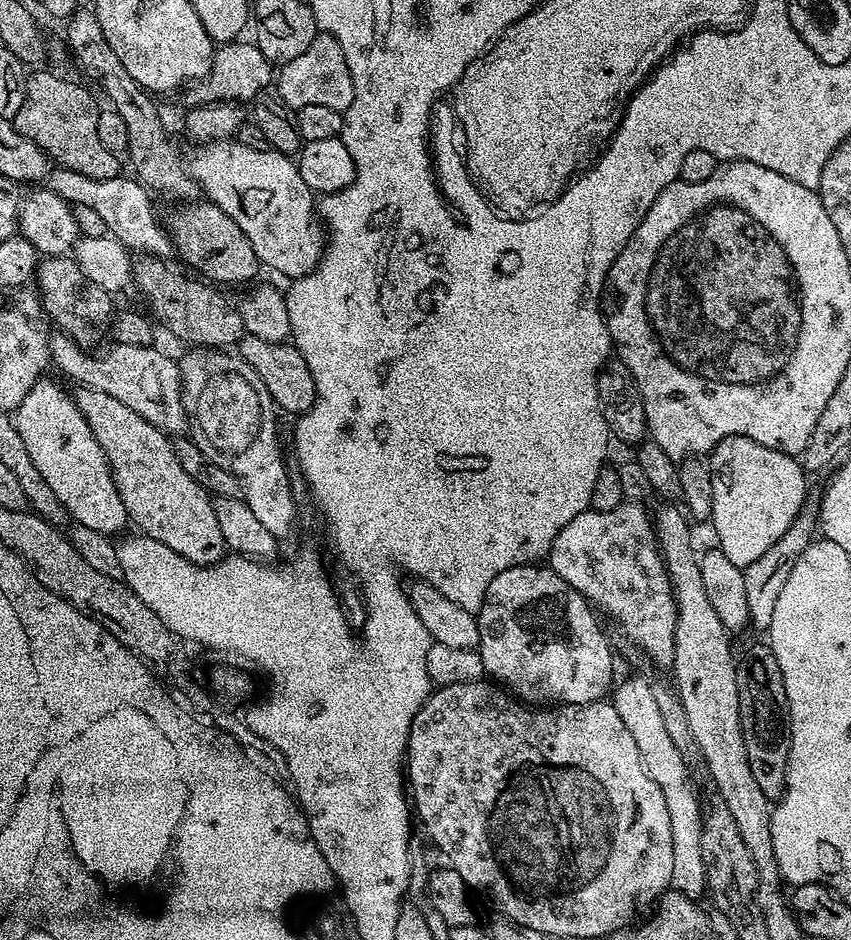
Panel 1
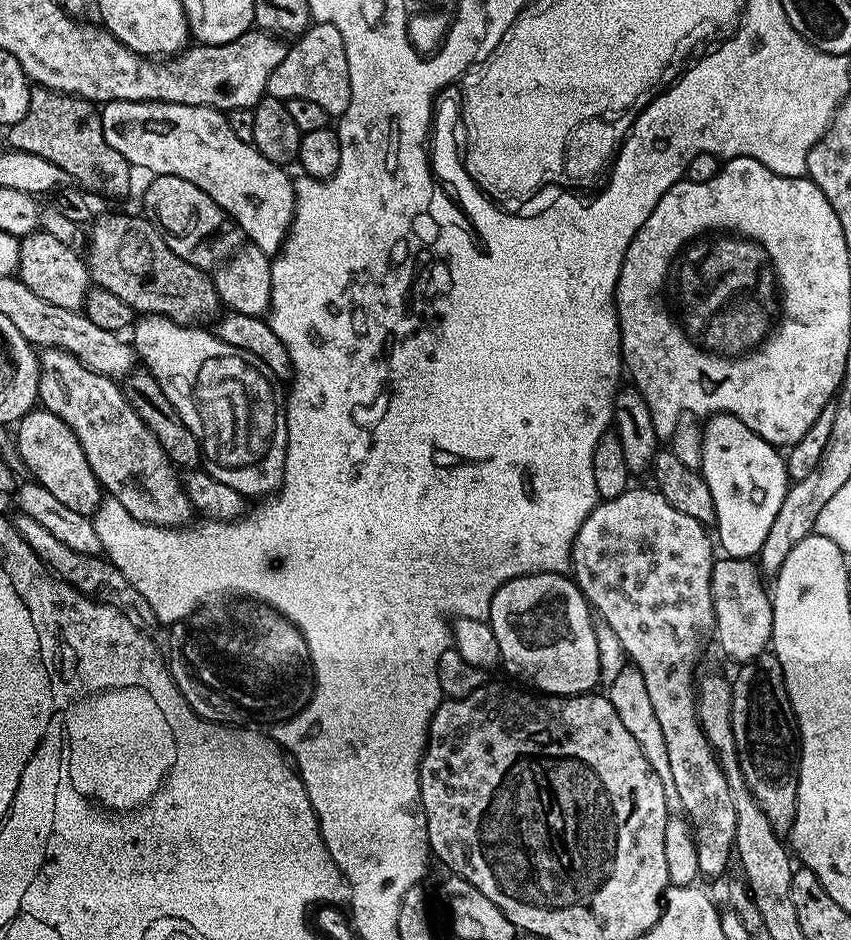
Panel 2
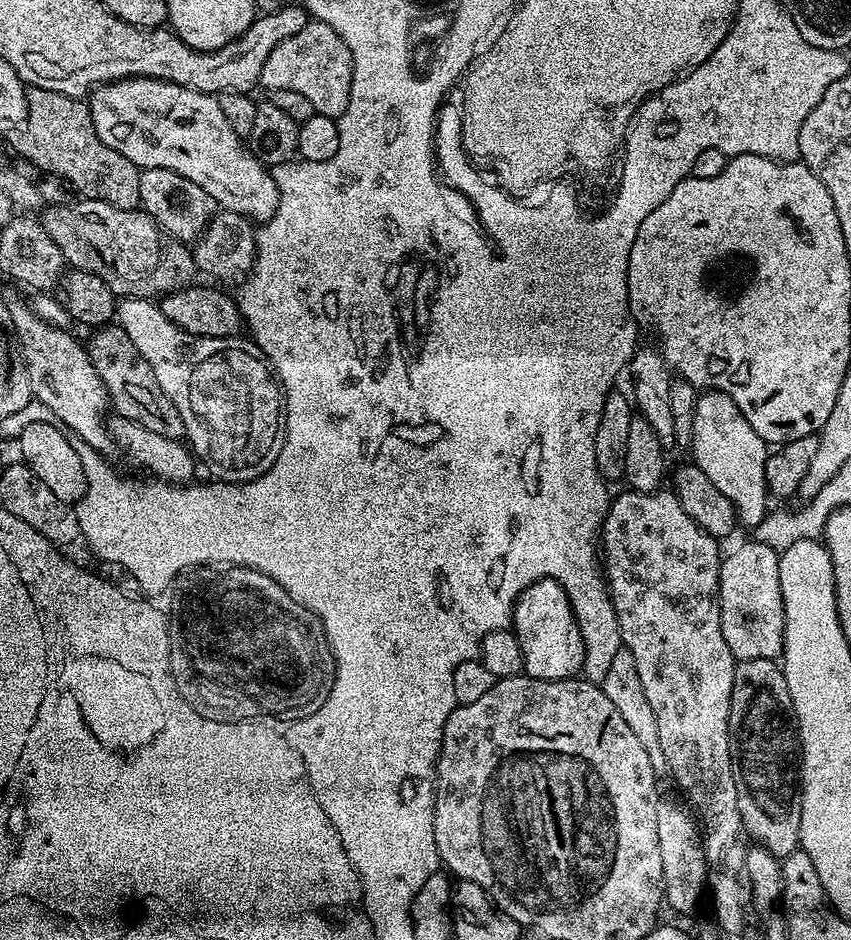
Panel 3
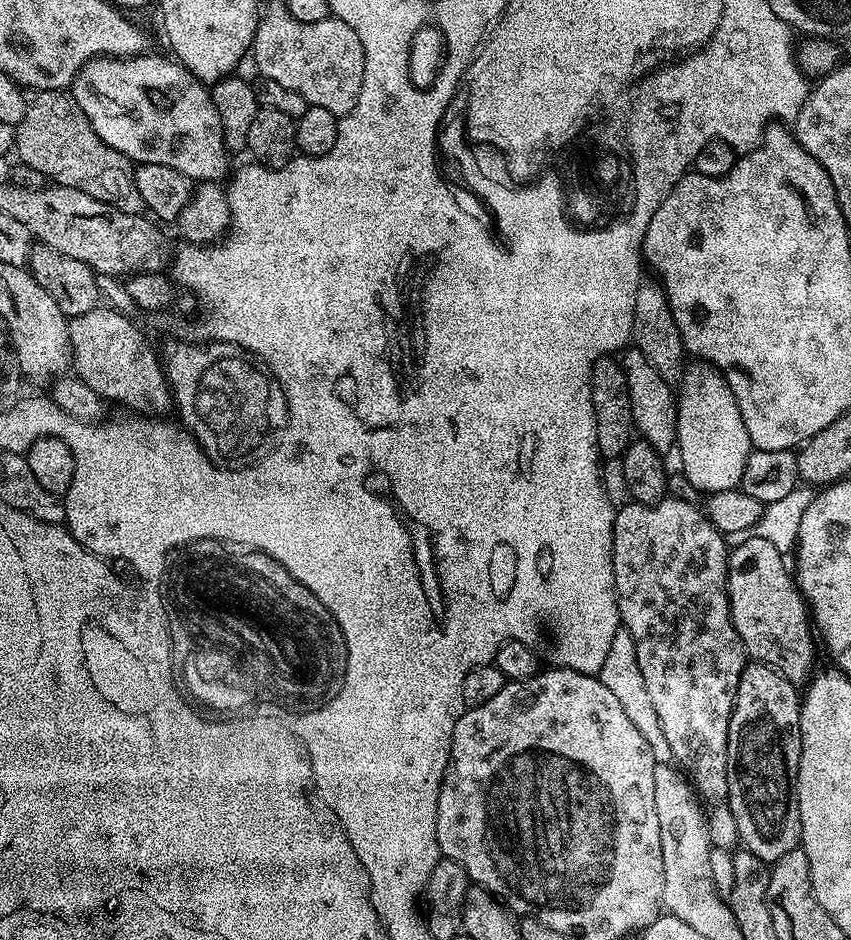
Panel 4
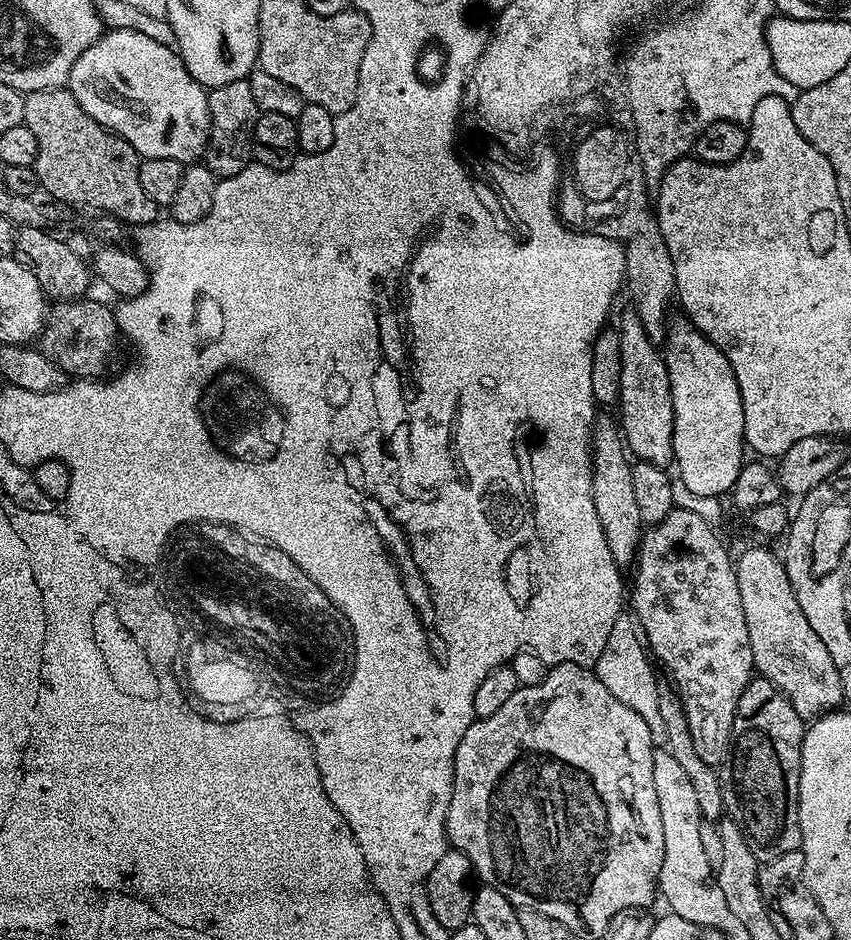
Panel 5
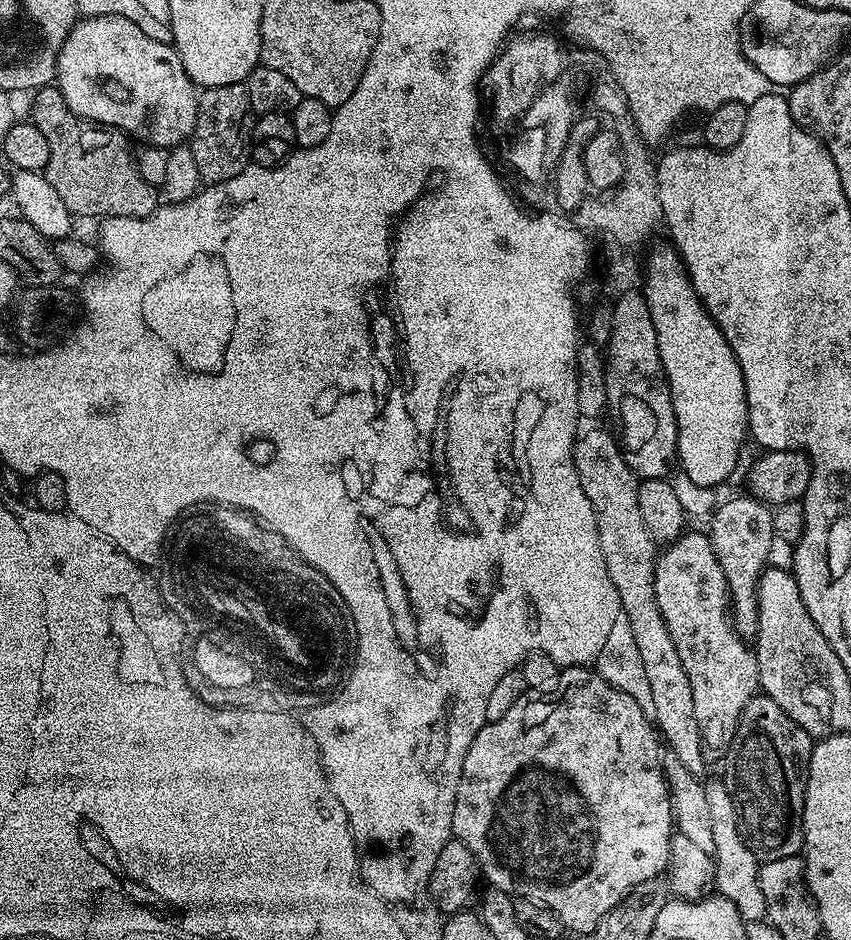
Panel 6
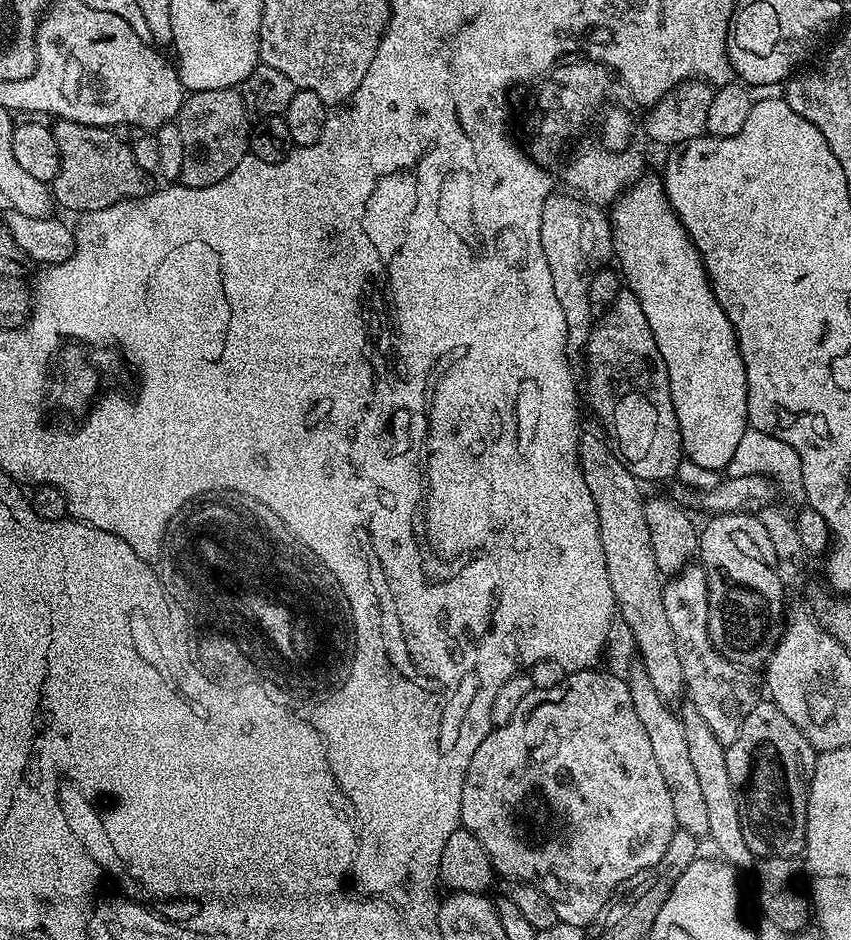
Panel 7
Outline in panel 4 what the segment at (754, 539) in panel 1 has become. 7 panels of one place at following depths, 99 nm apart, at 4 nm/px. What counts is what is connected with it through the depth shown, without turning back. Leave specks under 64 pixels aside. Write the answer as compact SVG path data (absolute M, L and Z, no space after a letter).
M692 362L684 369L676 396L676 443L675 451L680 451L679 471L696 487L697 493L711 494L730 490L739 485L742 470L746 470L748 455L753 452L750 434L746 434L746 422L742 418L742 410L738 410L738 402L734 398L734 390L726 382L726 378L713 364Z

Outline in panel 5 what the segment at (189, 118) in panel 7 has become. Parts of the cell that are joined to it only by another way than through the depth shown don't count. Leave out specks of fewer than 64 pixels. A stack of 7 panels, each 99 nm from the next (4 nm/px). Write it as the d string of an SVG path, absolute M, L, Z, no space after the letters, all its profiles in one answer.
M248 80L230 82L208 92L212 122L209 142L205 148L204 163L217 179L233 177L251 161L253 151L252 131L260 115Z

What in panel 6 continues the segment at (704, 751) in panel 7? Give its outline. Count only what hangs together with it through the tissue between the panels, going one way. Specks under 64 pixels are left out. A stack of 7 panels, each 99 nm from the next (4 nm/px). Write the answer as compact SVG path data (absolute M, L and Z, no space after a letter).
M723 779L707 781L704 784L706 790L706 803L710 814L712 835L714 837L714 850L711 853L715 861L715 891L725 896L730 902L734 902L734 910L743 920L765 919L766 898L762 898L762 886L760 885L760 865L756 855L750 850L750 846L742 838L740 823L734 810L734 802L726 790Z

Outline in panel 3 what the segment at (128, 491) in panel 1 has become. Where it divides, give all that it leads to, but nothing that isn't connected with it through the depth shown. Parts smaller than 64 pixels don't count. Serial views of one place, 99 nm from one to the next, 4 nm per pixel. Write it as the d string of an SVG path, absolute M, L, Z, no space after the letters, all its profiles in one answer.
M9 299L7 306L16 331L16 340L20 343L20 353L24 355L26 374L35 403L46 406L46 410L50 410L53 417L77 441L89 444L101 454L113 451L112 435L106 423L110 412L108 391L102 378L98 378L98 370L94 370L87 347L83 343L79 344L68 328L58 328L43 320L25 301L23 304L20 300Z

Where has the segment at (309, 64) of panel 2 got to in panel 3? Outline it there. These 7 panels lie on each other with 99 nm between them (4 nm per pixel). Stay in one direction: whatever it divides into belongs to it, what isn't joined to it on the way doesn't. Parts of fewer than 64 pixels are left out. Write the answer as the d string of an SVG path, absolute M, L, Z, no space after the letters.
M312 20L298 34L278 42L262 66L259 87L267 90L294 90L303 94L317 114L338 118L350 106L350 86L352 85L352 55L330 26L320 20Z

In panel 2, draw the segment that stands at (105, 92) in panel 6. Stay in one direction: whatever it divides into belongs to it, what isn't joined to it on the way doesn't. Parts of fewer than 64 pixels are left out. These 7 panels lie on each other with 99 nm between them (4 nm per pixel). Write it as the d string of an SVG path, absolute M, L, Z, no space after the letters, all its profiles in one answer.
M111 100L100 108L100 121L102 134L106 134L106 142L110 142L110 146L114 146L114 150L118 150L118 154L122 154L122 158L126 158L133 169L145 168L152 176L177 176L186 178L186 182L194 182L198 190L210 194L210 198L214 198L214 202L222 206L222 210L251 244L258 246L258 250L269 254L280 251L296 209L293 177L288 177L281 165L263 157L253 143L238 138L221 109L182 106L157 100Z

